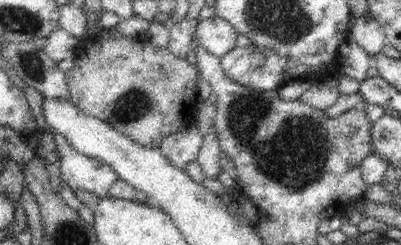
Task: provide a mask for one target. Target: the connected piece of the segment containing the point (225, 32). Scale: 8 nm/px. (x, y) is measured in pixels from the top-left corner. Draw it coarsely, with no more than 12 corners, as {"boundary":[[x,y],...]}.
{"boundary":[[218,17],[198,21],[194,37],[224,57],[239,33]]}

